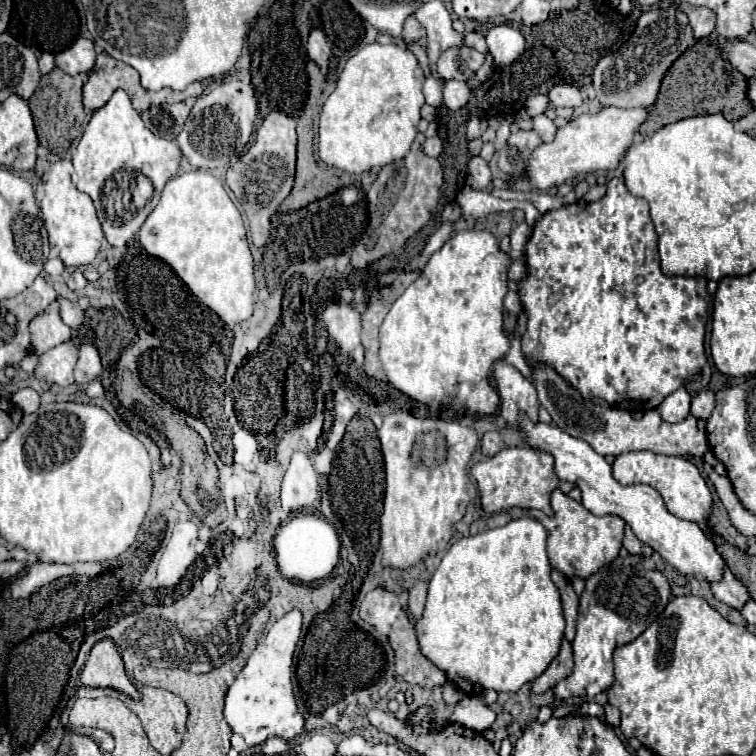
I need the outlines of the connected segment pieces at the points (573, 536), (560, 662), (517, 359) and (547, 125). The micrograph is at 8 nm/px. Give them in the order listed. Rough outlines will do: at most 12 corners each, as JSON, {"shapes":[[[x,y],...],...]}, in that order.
{"shapes":[[[560,490],[550,530],[550,566],[586,580],[618,556],[622,518],[594,516]],[[562,640],[560,654],[532,682],[534,694],[544,694],[570,676],[572,644]],[[514,332],[508,364],[518,368],[526,380],[534,382],[534,374],[520,350],[520,334]],[[548,116],[532,118],[534,132],[544,142],[556,138],[556,126]]]}

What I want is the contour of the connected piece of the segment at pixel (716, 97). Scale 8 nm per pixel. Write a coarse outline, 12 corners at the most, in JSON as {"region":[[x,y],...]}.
{"region":[[716,46],[666,72],[638,132],[690,116],[752,112],[746,78]]}

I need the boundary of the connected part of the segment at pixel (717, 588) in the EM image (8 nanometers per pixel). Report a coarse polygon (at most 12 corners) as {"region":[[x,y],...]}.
{"region":[[724,568],[720,582],[710,582],[720,602],[740,610],[750,598],[746,586]]}

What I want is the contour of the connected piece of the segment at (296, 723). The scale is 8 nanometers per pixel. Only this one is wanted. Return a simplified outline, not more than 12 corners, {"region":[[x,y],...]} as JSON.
{"region":[[284,614],[226,694],[248,746],[292,740],[306,720],[292,694],[302,614]]}

